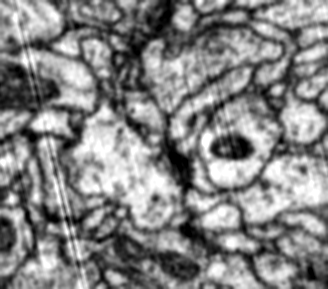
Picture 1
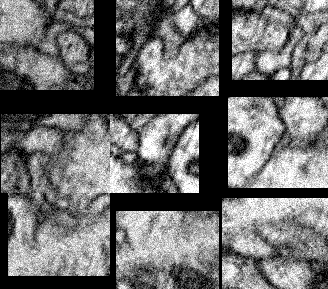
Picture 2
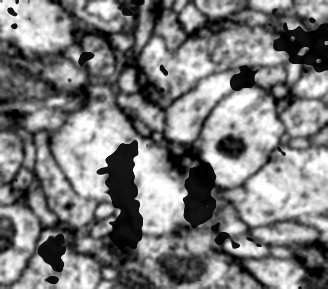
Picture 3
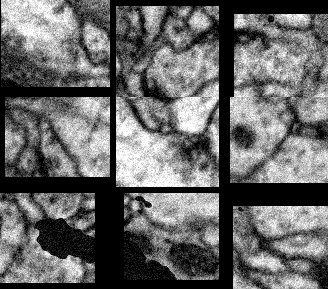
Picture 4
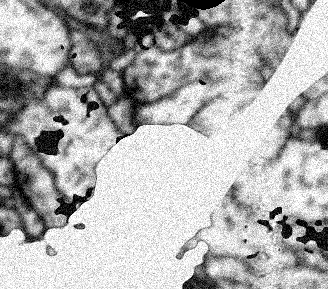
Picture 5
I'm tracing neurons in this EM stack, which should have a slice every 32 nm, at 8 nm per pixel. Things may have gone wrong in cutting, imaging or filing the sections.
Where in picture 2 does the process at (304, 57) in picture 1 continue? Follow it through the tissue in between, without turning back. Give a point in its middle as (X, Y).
(326, 33)

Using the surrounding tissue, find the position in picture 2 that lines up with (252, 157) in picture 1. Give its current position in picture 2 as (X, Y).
(253, 154)

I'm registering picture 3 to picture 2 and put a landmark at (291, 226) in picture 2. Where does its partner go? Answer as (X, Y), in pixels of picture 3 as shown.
(281, 226)

